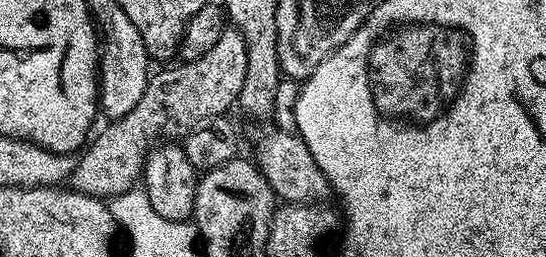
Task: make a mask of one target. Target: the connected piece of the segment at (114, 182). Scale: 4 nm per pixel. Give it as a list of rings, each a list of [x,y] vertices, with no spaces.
[[[227,28],[219,44],[214,44],[204,56],[199,56],[199,60],[176,65],[158,74],[156,71],[139,104],[135,104],[127,116],[110,121],[109,127],[88,143],[67,179],[72,189],[102,200],[125,194],[138,185],[150,150],[162,139],[184,140],[212,118],[228,115],[243,92],[243,79],[247,77],[247,44],[236,28]]]

